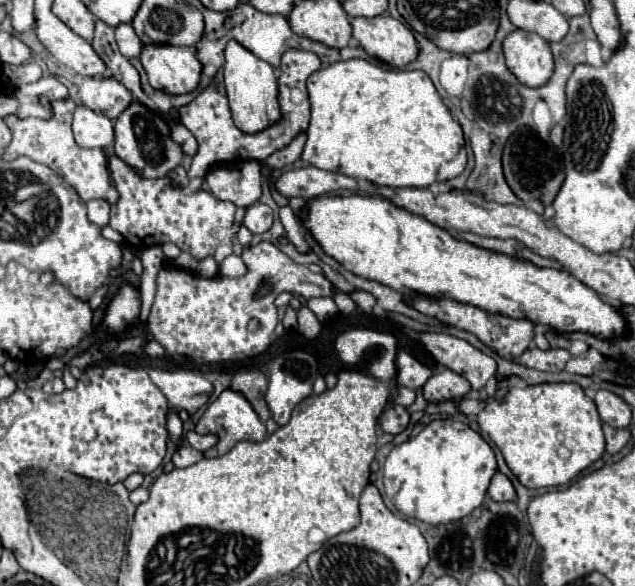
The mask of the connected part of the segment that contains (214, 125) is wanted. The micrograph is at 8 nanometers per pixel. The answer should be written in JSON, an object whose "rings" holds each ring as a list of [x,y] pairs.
{"rings":[[[288,49],[282,57],[280,65],[280,77],[278,77],[278,103],[280,103],[280,119],[266,127],[264,131],[246,135],[242,133],[230,115],[228,99],[218,91],[218,87],[212,83],[208,89],[202,89],[188,105],[182,105],[178,109],[180,123],[192,131],[192,135],[198,141],[198,153],[192,159],[192,167],[188,171],[188,177],[204,177],[206,171],[224,161],[264,161],[268,159],[274,151],[284,149],[292,143],[294,137],[304,133],[308,129],[310,121],[310,105],[308,105],[308,93],[306,93],[306,79],[320,69],[320,57],[310,51],[300,51],[300,49]]]}

